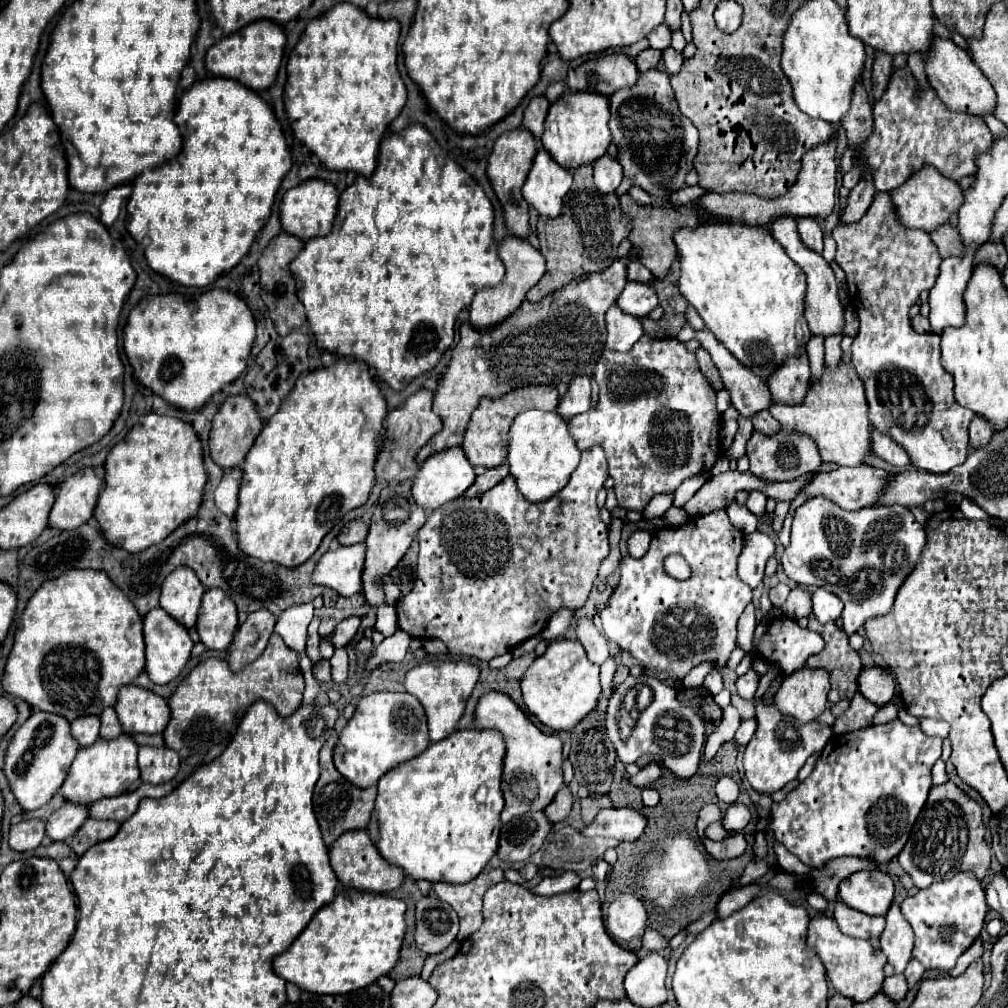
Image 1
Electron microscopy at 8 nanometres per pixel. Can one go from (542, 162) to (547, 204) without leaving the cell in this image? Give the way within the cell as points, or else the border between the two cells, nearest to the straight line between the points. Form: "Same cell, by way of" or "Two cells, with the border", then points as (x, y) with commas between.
Same cell, by way of (545, 185)

